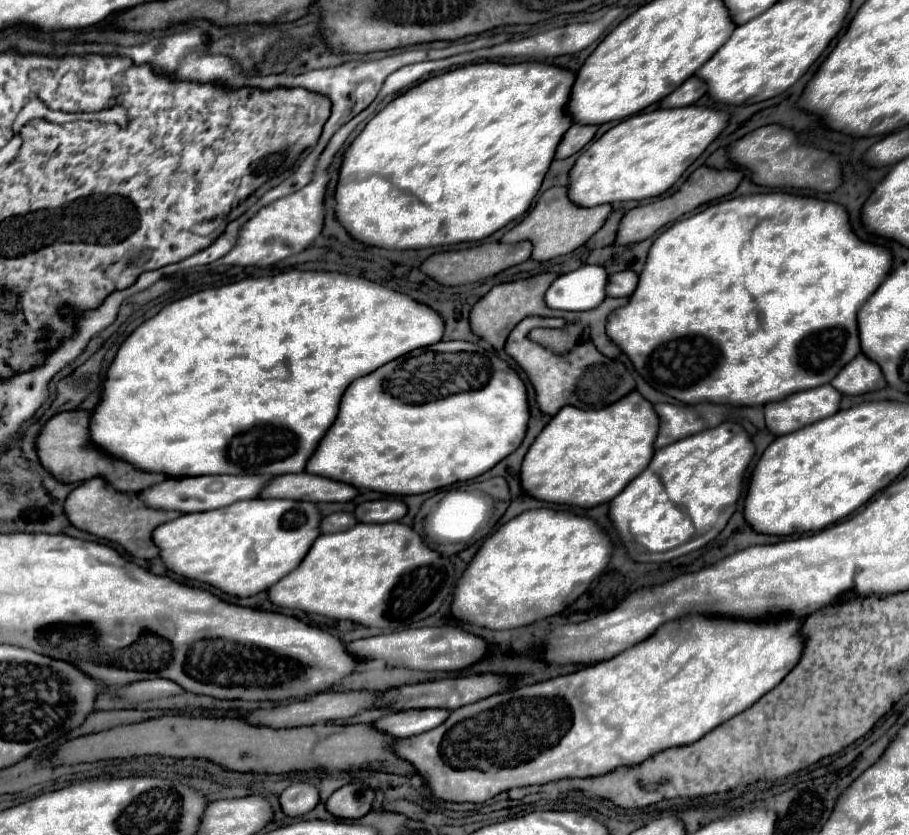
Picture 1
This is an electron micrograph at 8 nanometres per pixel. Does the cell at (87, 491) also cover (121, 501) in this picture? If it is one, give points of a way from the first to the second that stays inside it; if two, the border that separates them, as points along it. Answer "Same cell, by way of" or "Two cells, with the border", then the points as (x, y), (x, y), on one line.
Same cell, by way of (104, 493)

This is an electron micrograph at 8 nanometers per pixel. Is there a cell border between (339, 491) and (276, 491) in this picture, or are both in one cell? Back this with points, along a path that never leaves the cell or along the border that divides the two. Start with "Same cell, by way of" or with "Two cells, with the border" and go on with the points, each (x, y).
Same cell, by way of (308, 489)

